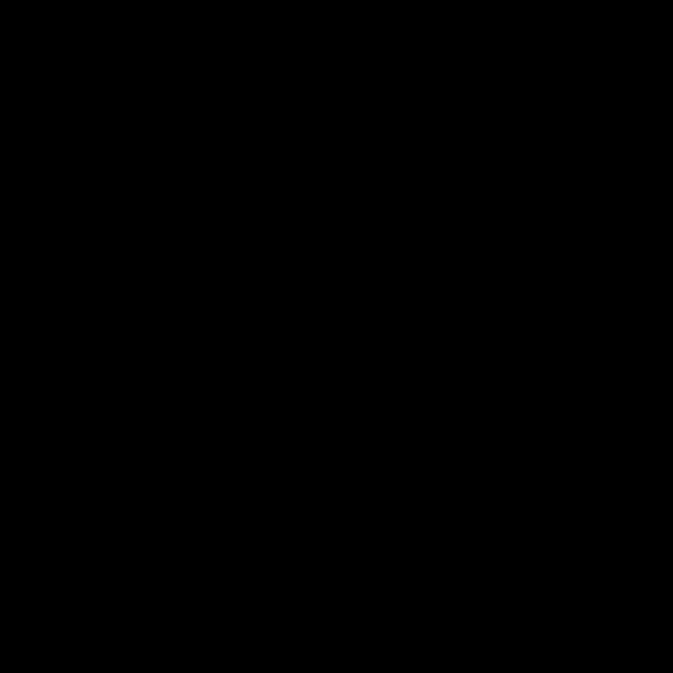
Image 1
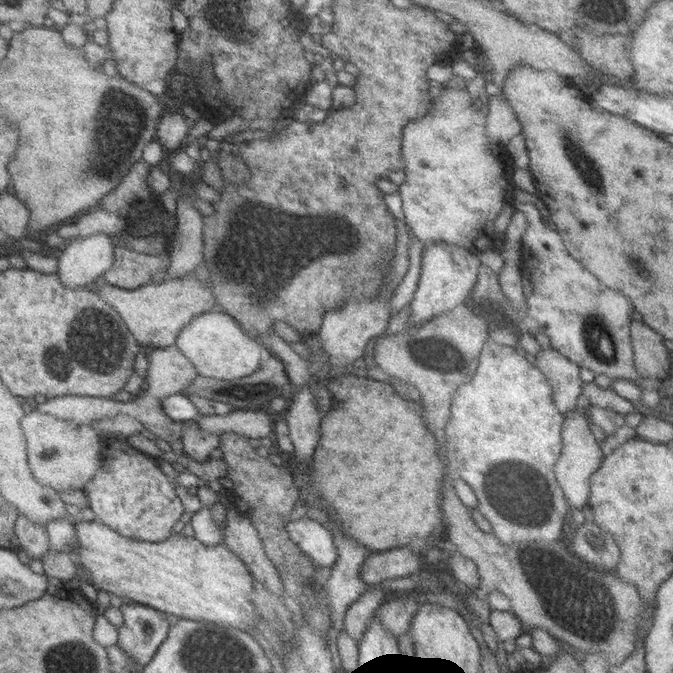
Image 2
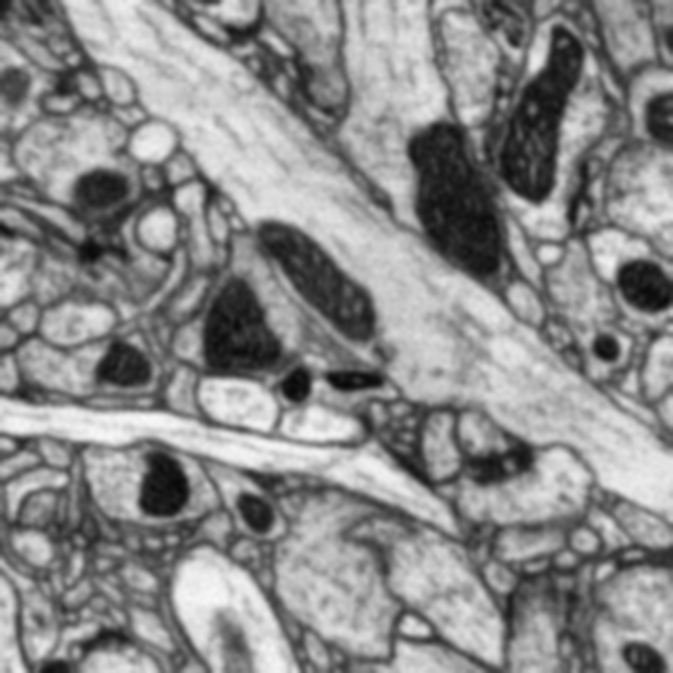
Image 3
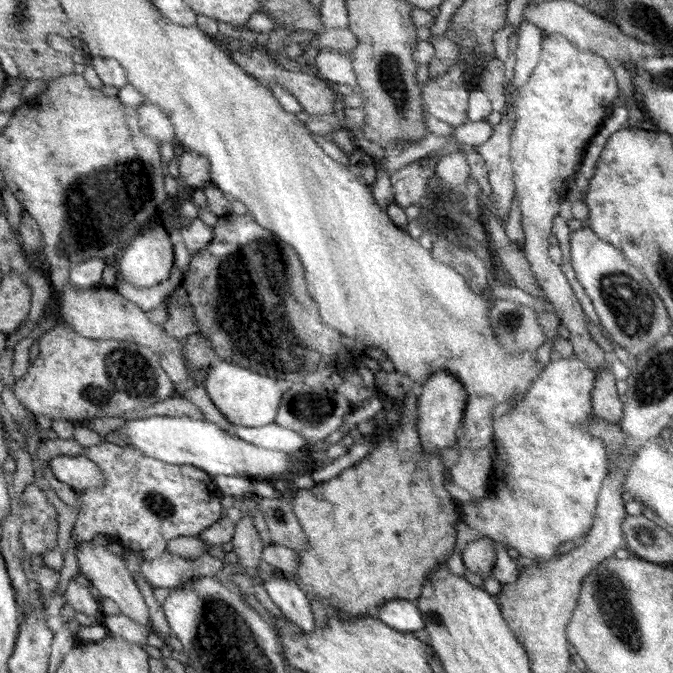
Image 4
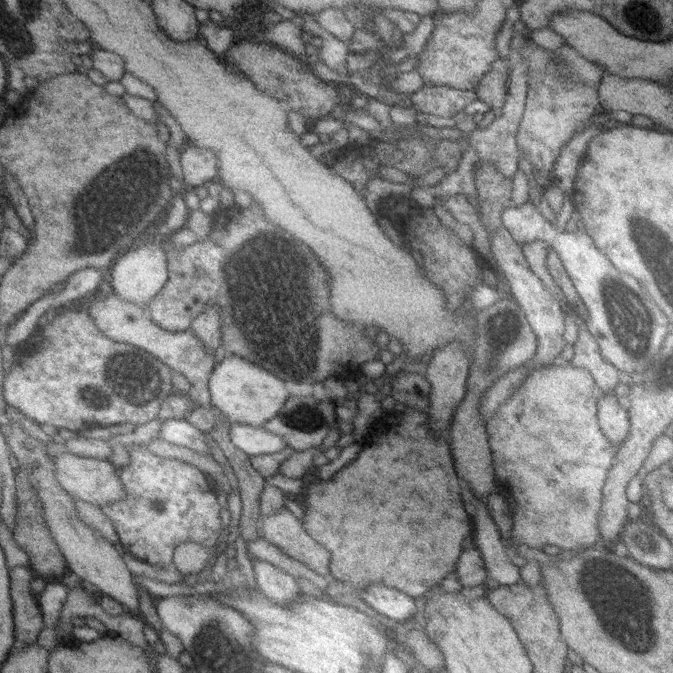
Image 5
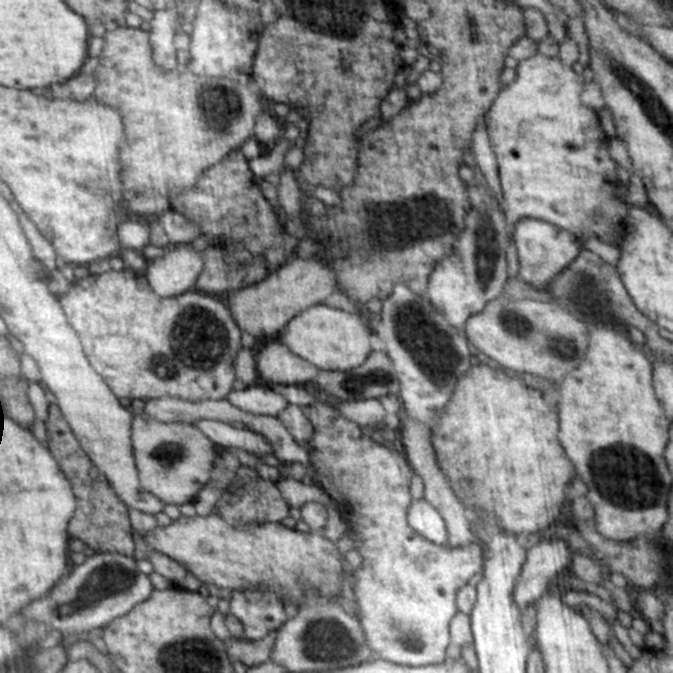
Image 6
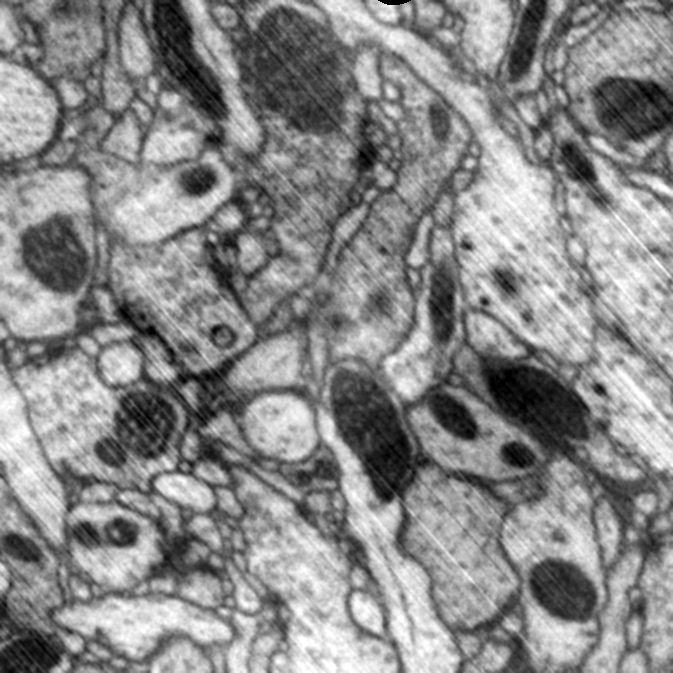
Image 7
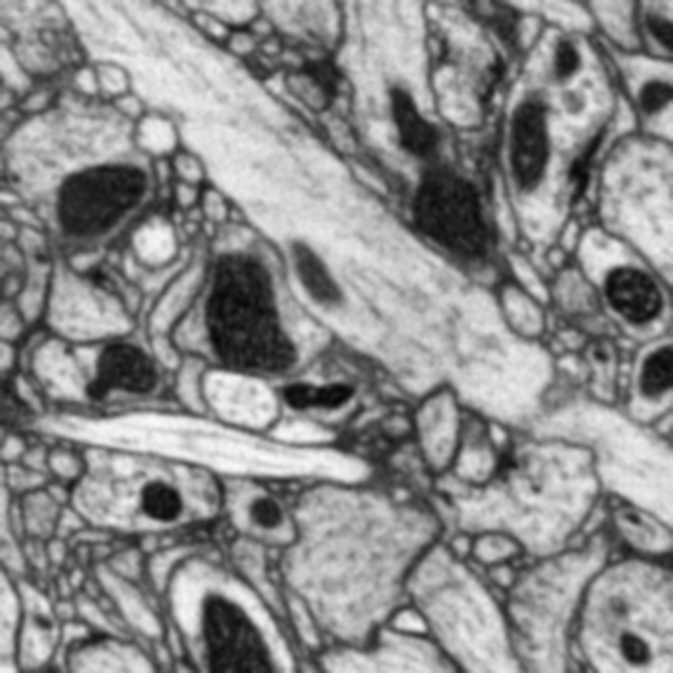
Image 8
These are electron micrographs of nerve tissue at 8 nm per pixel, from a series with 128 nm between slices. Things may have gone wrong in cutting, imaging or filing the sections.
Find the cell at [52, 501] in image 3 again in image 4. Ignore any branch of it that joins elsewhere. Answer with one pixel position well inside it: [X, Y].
[38, 535]

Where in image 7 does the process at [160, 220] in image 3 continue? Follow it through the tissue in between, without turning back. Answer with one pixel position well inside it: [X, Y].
[122, 364]

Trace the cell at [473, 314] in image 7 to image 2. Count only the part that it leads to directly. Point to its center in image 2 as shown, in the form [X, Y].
[449, 273]

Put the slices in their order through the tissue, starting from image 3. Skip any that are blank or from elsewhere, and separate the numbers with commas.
3, 8, 4, 5, 2, 6, 7

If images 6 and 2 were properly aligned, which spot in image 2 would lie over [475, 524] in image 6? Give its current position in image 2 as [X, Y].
[364, 538]

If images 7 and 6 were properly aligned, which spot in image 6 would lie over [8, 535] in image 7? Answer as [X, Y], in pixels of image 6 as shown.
[69, 462]

